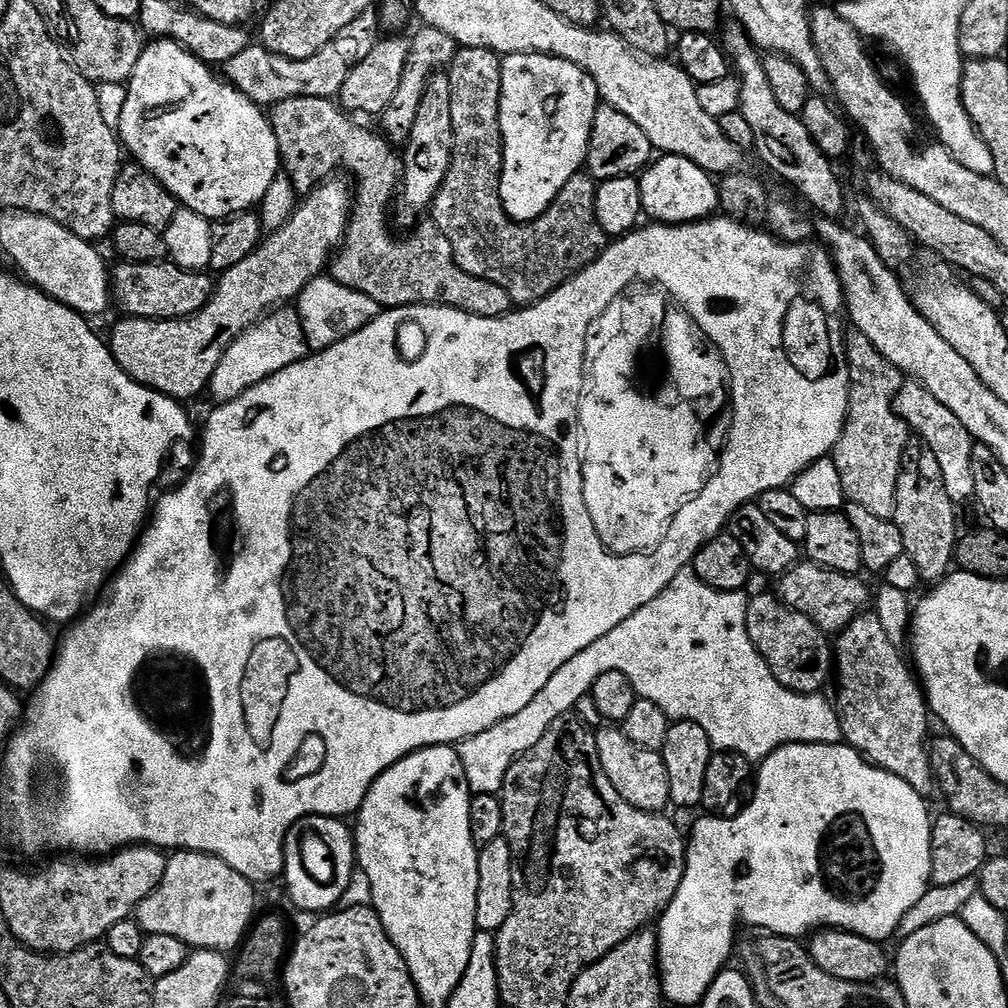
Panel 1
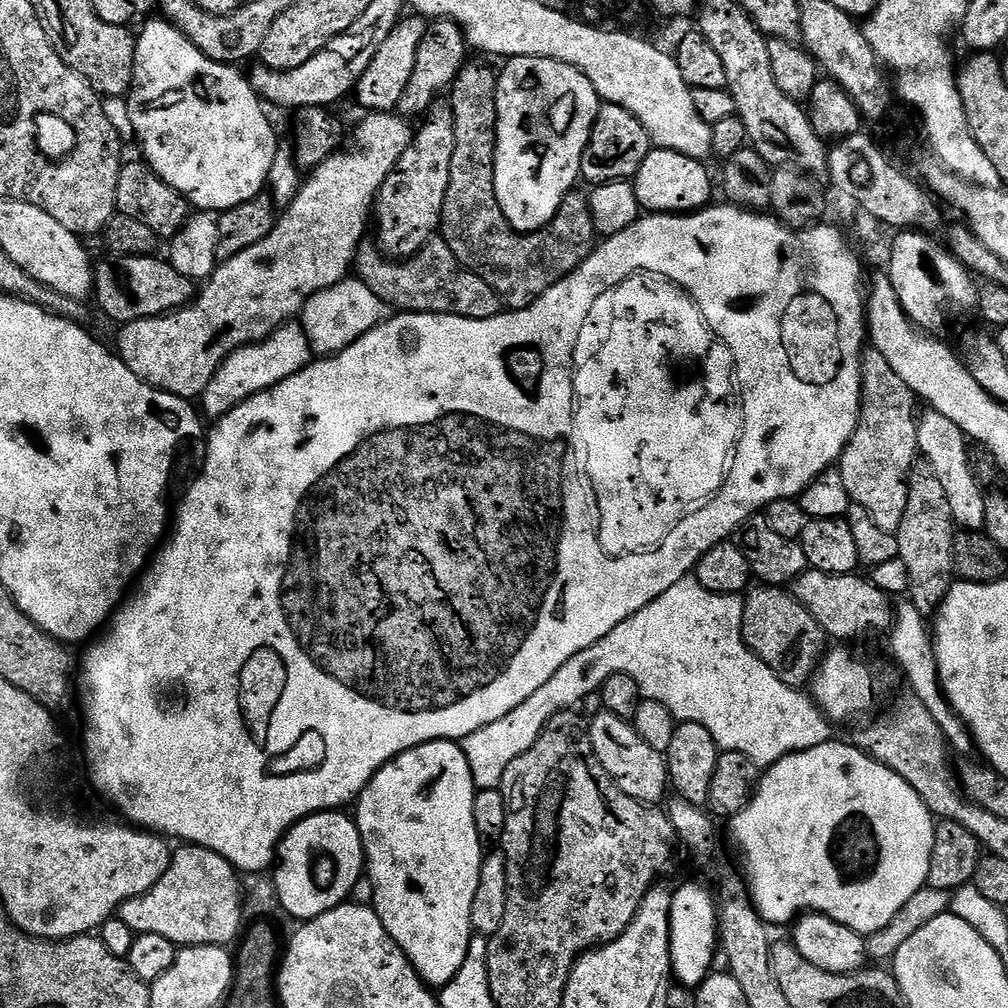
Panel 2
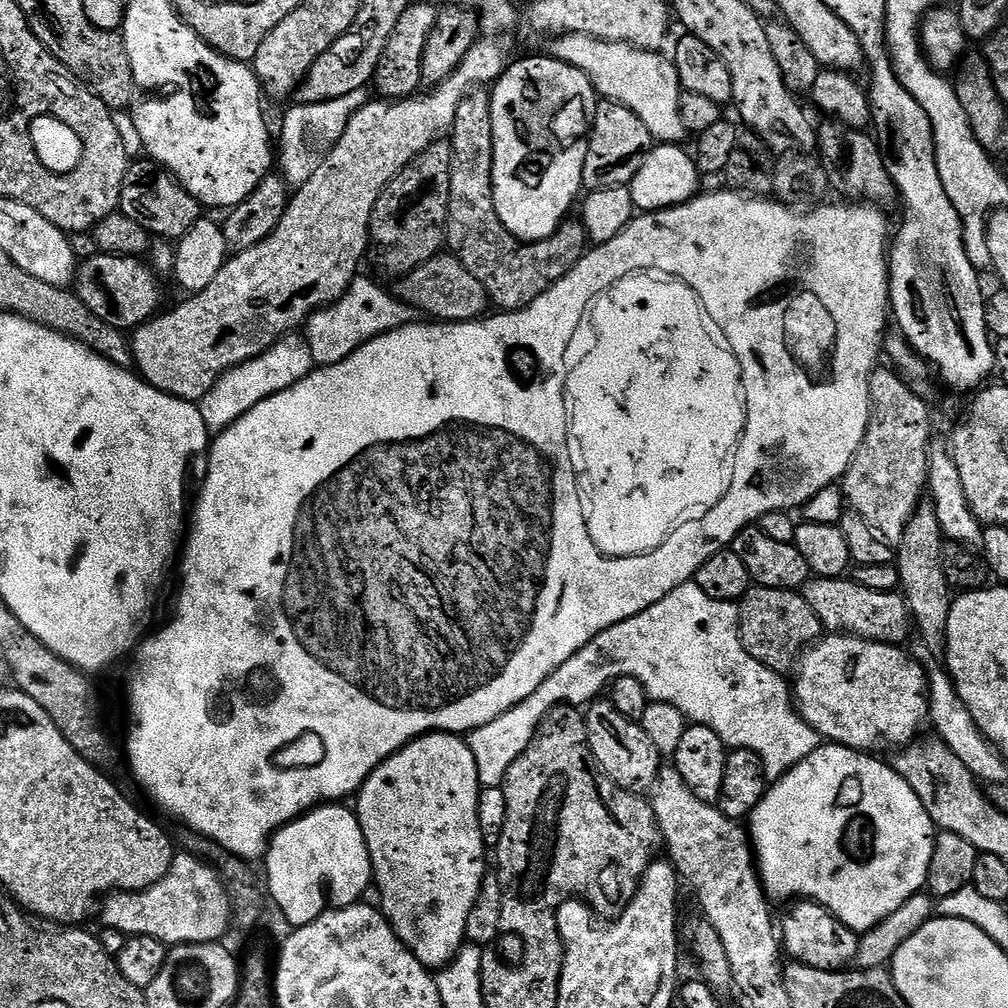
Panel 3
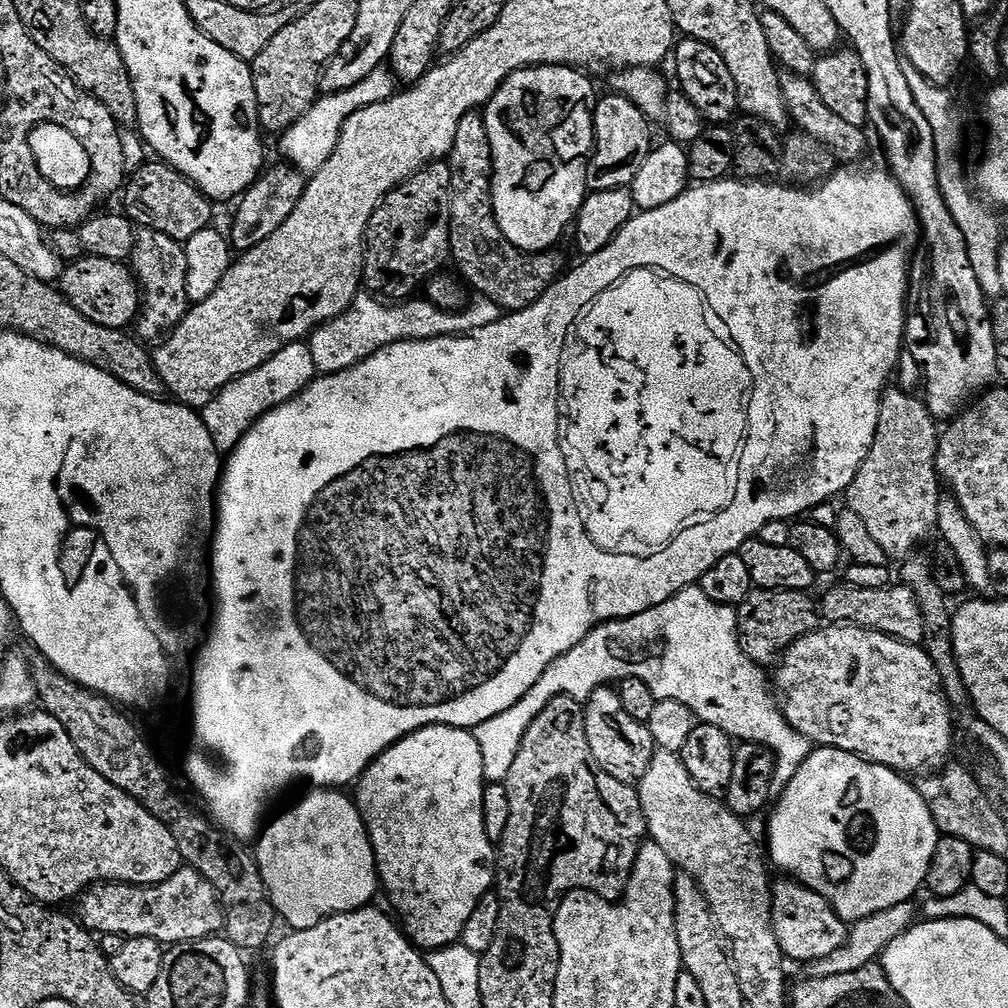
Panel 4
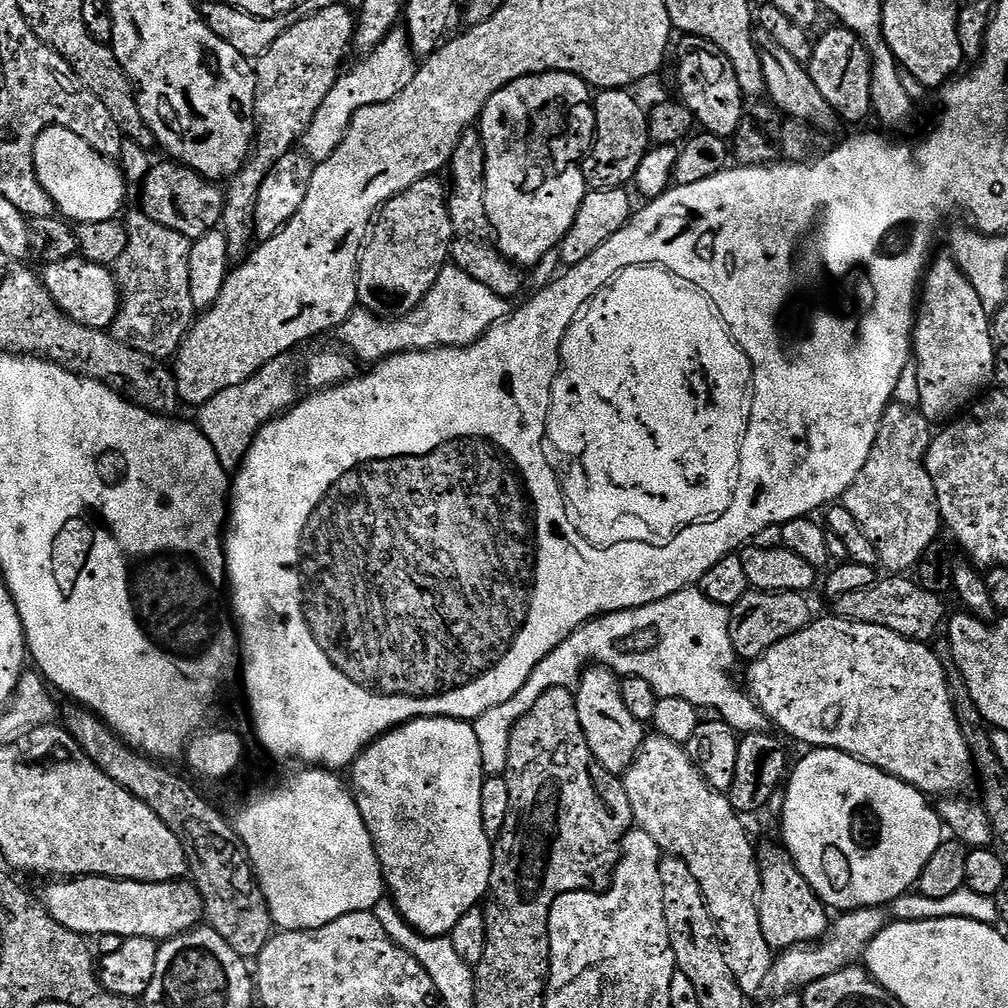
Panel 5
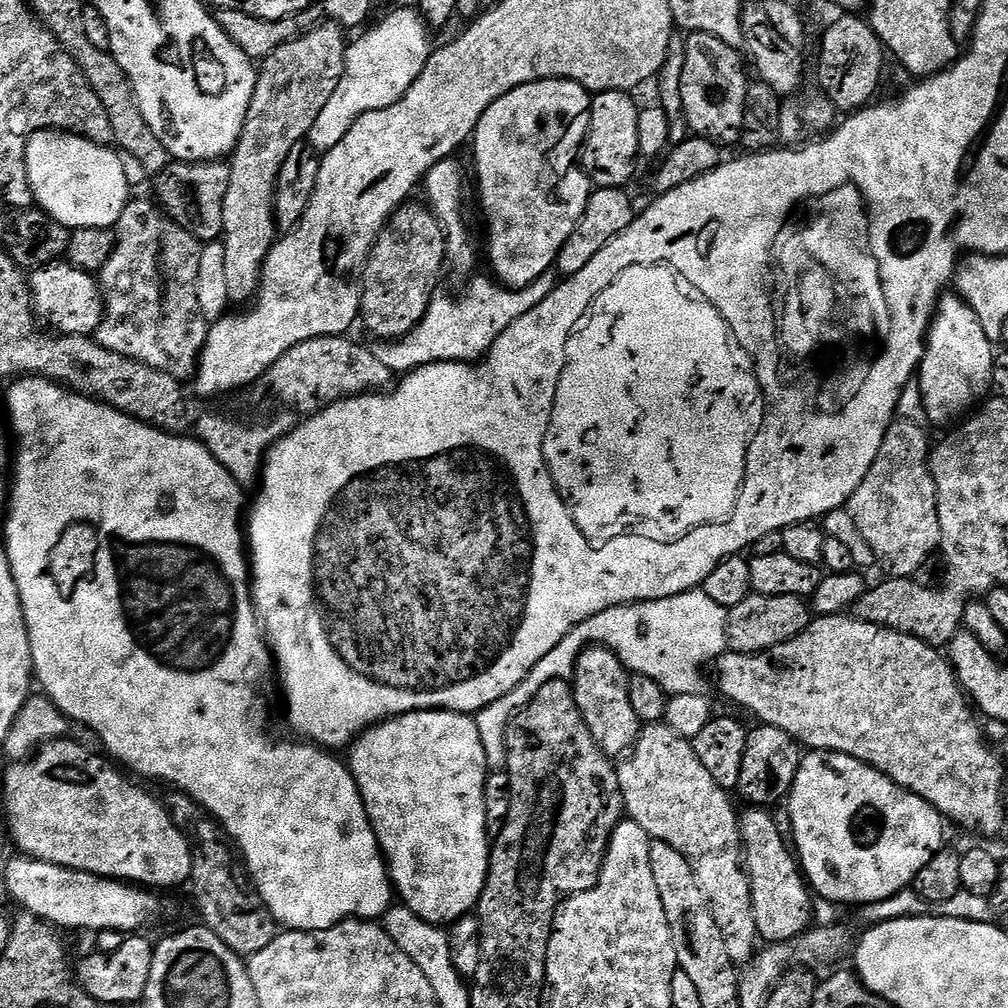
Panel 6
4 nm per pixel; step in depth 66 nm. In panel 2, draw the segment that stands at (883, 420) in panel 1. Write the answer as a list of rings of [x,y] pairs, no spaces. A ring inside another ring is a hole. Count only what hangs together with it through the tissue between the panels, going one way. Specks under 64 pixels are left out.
[[[874,350],[863,353],[860,362],[860,421],[850,438],[850,442],[844,448],[844,453],[840,455],[838,461],[838,471],[842,476],[842,481],[849,491],[851,503],[862,506],[870,518],[882,530],[895,532],[906,514],[906,498],[908,497],[908,476],[918,463],[918,430],[916,422],[918,419],[918,401],[913,396],[910,386],[894,374],[890,362],[882,358]]]

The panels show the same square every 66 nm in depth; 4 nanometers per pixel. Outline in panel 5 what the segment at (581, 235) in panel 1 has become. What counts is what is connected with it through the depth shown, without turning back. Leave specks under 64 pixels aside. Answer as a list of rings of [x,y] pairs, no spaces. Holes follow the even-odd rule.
[[[475,127],[467,128],[450,161],[452,184],[450,180],[448,209],[452,219],[451,259],[463,272],[490,286],[490,290],[494,290],[499,296],[515,298],[520,292],[520,276],[516,273],[519,271],[517,265],[500,253],[500,245],[496,243],[496,232],[486,214],[485,170],[486,154],[480,133]]]

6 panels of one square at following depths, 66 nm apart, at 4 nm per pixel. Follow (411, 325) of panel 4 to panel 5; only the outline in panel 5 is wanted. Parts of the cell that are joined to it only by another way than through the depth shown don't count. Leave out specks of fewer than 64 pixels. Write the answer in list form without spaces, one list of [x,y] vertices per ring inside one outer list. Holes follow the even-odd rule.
[[[450,262],[434,282],[423,302],[412,312],[399,318],[375,316],[367,308],[356,311],[335,329],[334,336],[357,361],[372,366],[403,352],[425,352],[435,348],[465,348],[478,342],[495,326],[510,315],[509,297],[499,296],[482,282]]]

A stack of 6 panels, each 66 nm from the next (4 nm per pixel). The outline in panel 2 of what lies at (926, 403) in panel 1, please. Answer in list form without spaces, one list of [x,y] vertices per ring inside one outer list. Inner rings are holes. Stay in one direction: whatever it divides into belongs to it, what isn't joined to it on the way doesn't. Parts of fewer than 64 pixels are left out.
[[[924,410],[919,413],[916,429],[918,430],[919,455],[923,463],[934,470],[942,490],[946,493],[946,502],[950,504],[950,514],[961,529],[969,532],[979,532],[986,522],[986,502],[984,501],[985,489],[980,489],[976,476],[972,473],[972,458],[968,454],[970,441],[964,435],[964,431],[950,418],[942,418],[942,414],[931,410]]]

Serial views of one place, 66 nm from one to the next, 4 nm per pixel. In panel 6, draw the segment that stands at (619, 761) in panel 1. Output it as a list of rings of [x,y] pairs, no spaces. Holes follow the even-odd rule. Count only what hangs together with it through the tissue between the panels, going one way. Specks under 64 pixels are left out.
[[[589,646],[578,658],[576,673],[571,678],[578,710],[582,710],[582,718],[594,742],[598,742],[600,749],[610,758],[623,757],[640,739],[642,731],[638,714],[634,714],[634,706],[630,706],[629,675],[624,663],[609,648]]]

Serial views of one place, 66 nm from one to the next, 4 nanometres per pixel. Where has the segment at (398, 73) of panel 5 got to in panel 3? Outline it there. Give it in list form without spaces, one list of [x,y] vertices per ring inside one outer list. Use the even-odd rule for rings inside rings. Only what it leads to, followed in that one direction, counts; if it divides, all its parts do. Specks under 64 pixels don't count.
[[[361,90],[354,94],[346,94],[346,98],[334,98],[330,102],[293,103],[293,108],[285,114],[284,121],[280,124],[280,144],[278,140],[278,172],[284,177],[284,183],[289,189],[306,186],[306,182],[314,178],[324,157],[340,141],[342,134],[346,134],[350,118],[354,118],[354,114],[360,108],[365,108],[370,103],[368,94],[367,91]]]

